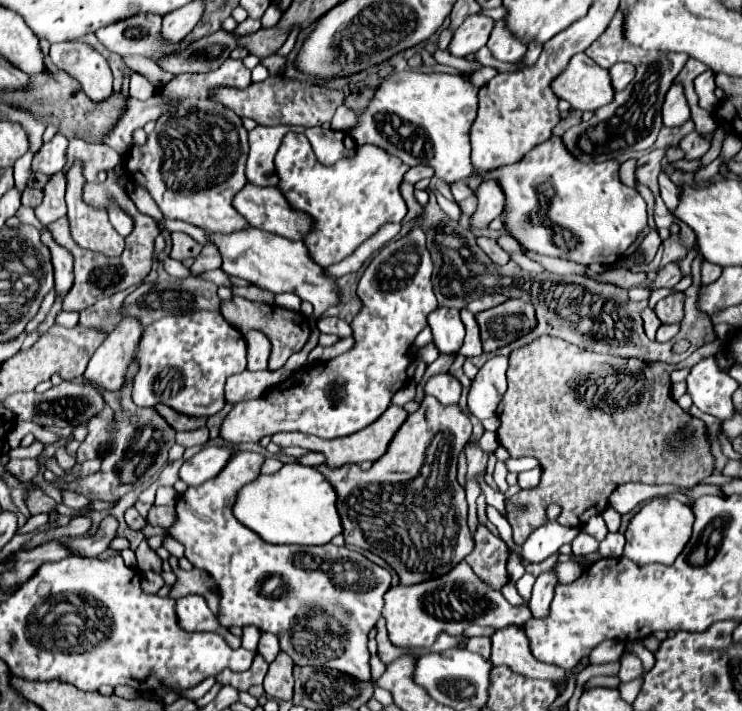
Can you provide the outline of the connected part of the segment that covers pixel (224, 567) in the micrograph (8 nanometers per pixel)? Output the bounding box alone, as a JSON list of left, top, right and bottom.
[169,451,391,681]

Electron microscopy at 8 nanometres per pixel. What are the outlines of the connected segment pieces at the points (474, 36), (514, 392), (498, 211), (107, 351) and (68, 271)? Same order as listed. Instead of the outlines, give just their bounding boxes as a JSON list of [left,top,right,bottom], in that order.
[[449,15,493,57],[497,339,715,545],[471,179,505,227],[83,317,141,391],[43,231,73,295]]

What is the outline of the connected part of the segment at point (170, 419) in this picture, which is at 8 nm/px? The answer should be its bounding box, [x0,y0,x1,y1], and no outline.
[155,405,205,431]

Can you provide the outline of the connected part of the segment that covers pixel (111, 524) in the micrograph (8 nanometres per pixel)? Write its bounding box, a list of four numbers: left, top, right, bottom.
[61,517,117,557]

